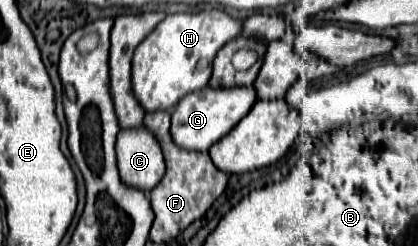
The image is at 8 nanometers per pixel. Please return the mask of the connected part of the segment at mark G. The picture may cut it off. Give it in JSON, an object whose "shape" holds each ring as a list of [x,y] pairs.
{"shape":[[[203,87],[195,93],[189,93],[179,101],[175,113],[171,115],[171,137],[173,143],[187,151],[209,151],[209,147],[225,137],[231,127],[235,127],[251,105],[257,101],[253,87],[231,87],[231,89],[211,89]]]}

